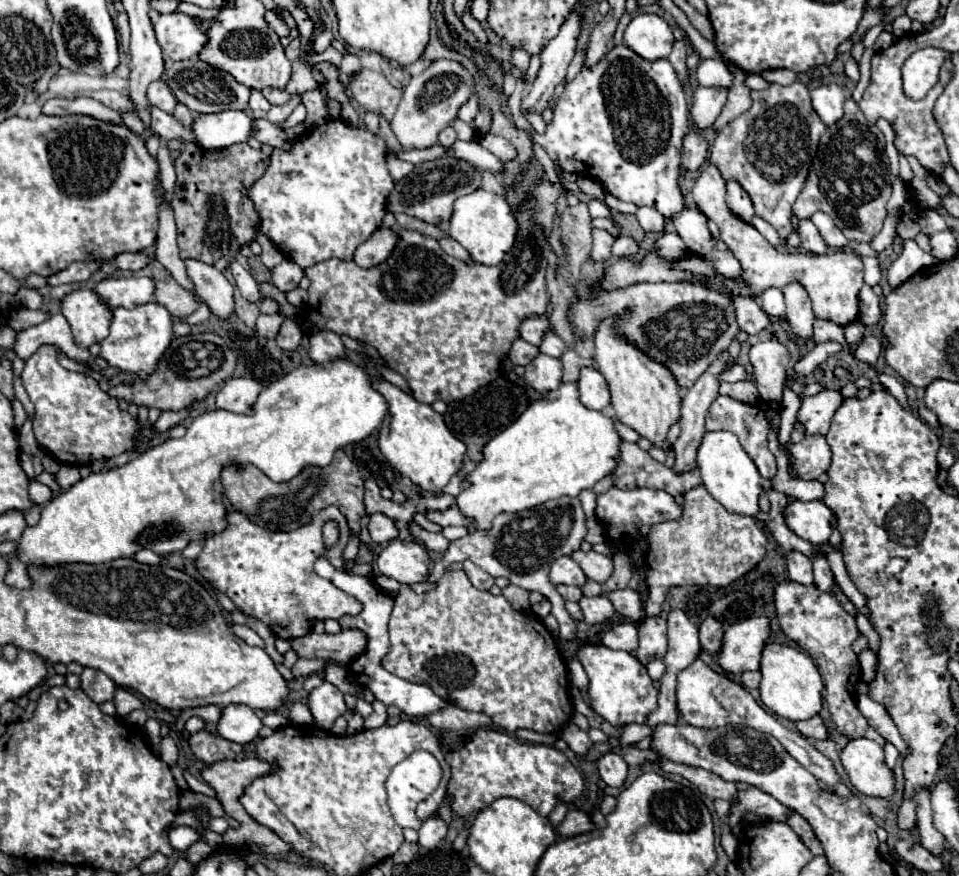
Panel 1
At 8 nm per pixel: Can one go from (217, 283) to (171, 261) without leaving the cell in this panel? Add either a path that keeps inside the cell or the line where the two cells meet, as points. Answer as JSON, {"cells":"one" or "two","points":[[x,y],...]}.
{"cells":"two","points":[[184,261],[185,266],[187,267],[187,272],[189,273],[189,276],[191,277],[193,284],[195,284],[197,294],[200,296],[200,301]]}

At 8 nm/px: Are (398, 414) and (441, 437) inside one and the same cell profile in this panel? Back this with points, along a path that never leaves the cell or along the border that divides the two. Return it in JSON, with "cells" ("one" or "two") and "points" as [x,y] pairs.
{"cells":"one","points":[[412,424]]}

